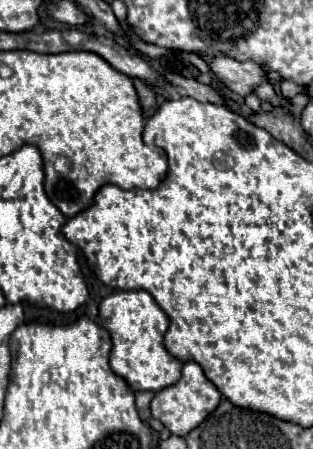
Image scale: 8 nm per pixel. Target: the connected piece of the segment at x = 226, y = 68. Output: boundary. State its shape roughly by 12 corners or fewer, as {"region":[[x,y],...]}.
{"region":[[198,56],[240,96],[266,78],[256,62]]}

